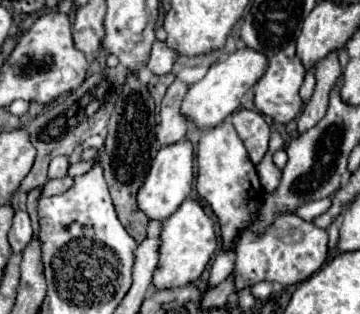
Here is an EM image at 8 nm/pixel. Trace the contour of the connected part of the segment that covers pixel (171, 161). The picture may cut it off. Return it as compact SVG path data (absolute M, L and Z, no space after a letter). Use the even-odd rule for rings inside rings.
M180 140L168 146L162 146L152 162L148 178L138 192L138 206L146 212L148 218L168 218L190 194L194 180L194 148L190 140Z

